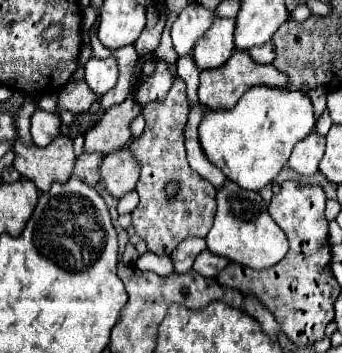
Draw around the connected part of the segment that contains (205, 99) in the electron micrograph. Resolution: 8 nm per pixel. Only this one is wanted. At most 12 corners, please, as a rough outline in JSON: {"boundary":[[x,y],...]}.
{"boundary":[[234,51],[220,69],[200,71],[200,103],[232,109],[256,85],[284,87],[274,65]]}

